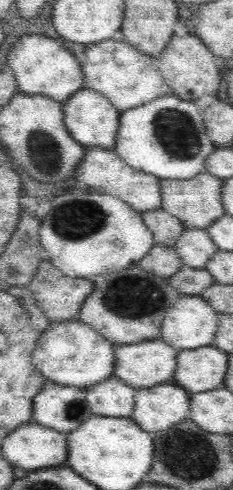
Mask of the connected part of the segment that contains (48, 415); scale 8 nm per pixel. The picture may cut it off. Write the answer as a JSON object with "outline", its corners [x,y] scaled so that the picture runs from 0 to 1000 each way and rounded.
{"outline":[[[193,782],[142,818],[142,859],[253,882],[318,880],[391,849],[352,792]]]}

